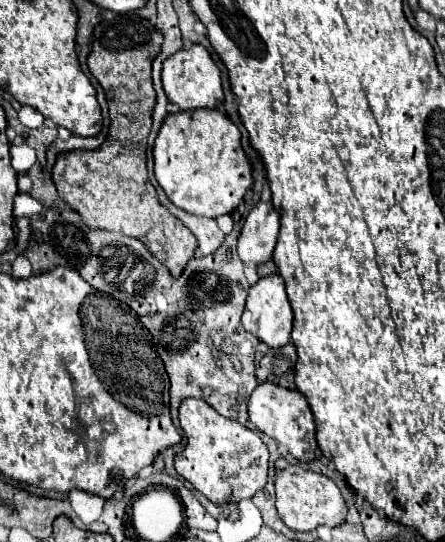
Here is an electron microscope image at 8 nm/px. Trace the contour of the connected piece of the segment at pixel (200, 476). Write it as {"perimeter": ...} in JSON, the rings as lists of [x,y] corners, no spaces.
{"perimeter":[[[186,398],[180,406],[180,426],[186,432],[188,444],[174,458],[176,472],[186,478],[210,502],[236,504],[238,500],[252,498],[266,484],[268,448],[260,436],[246,426],[220,416],[204,400]]]}

